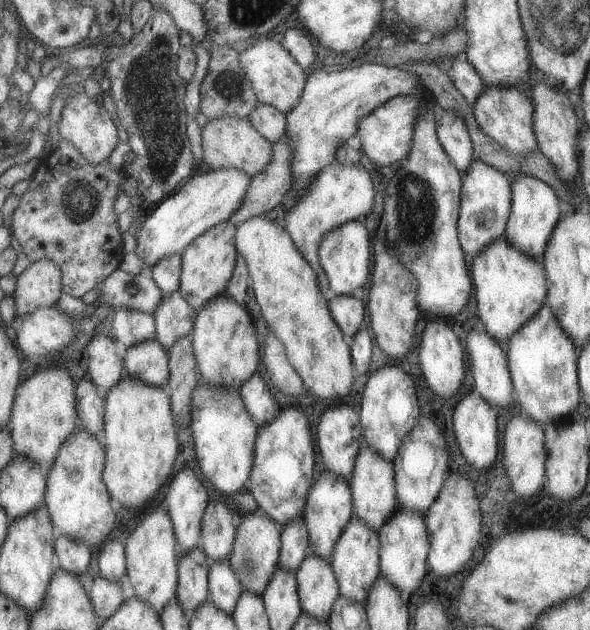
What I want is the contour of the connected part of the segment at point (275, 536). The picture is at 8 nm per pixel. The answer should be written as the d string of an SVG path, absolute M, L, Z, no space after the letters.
M255 510L253 513L246 513L246 515L242 516L238 524L236 539L234 540L233 548L229 555L231 564L238 574L244 589L250 590L252 593L259 593L262 596L265 585L270 581L279 563L281 554L281 526L268 514L262 515L258 510Z

